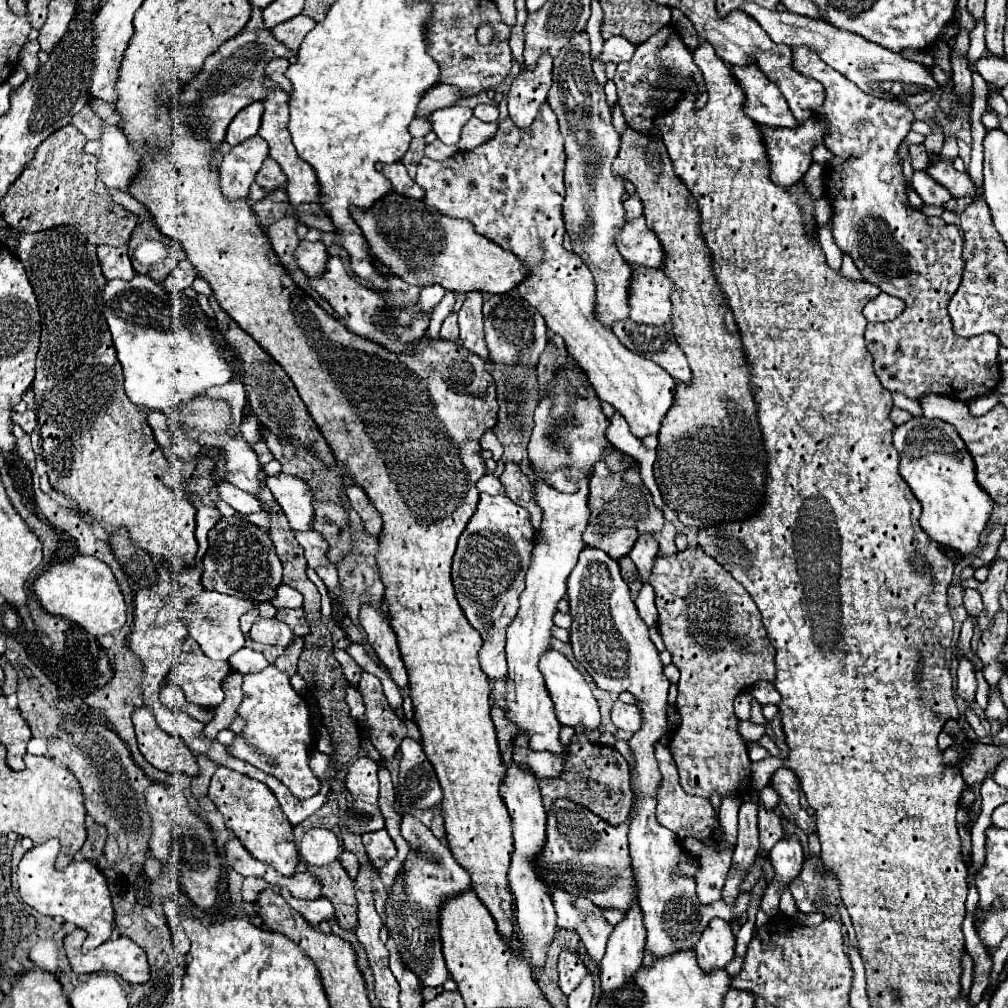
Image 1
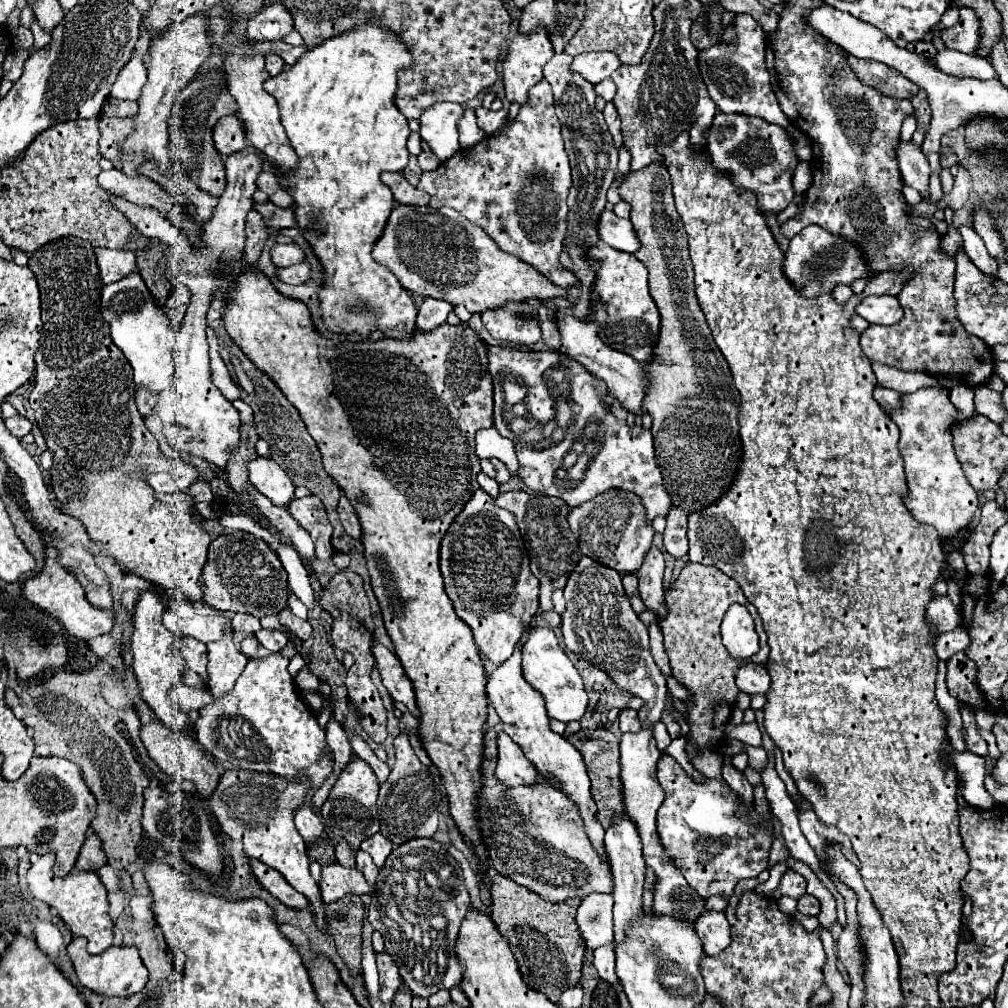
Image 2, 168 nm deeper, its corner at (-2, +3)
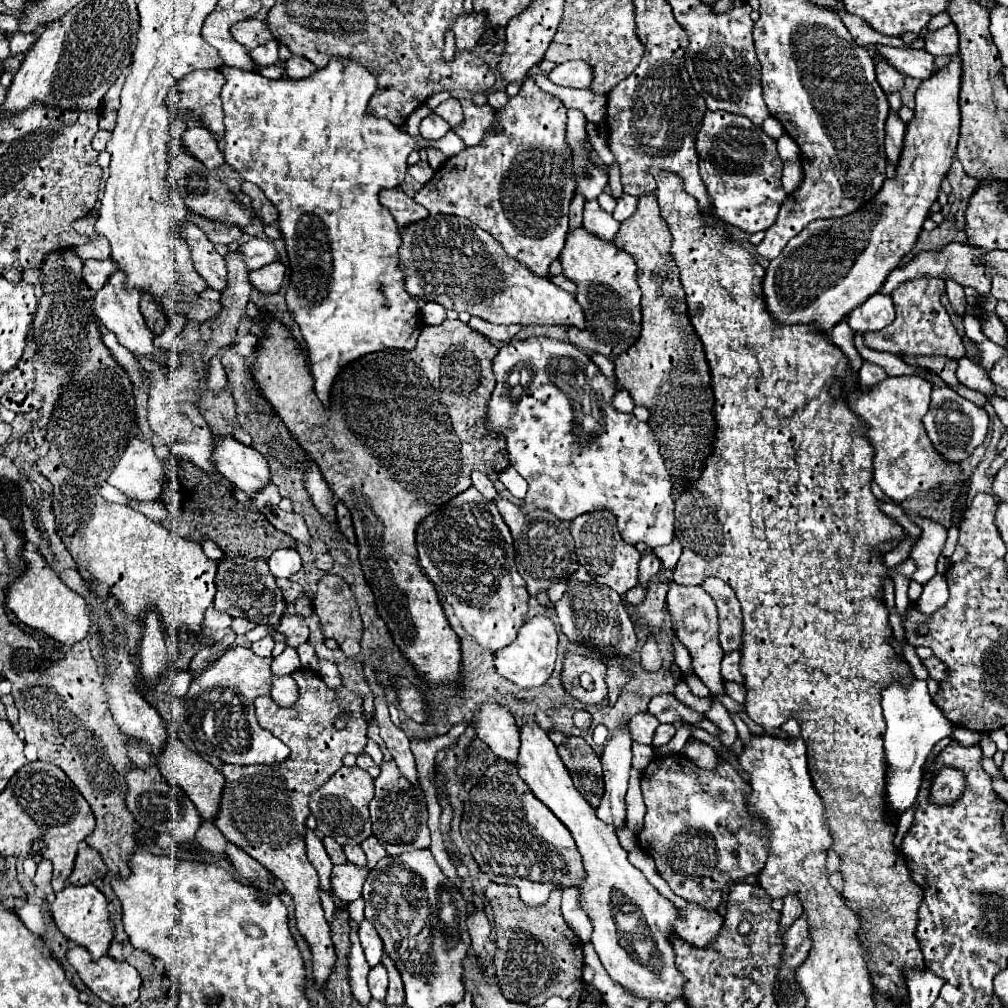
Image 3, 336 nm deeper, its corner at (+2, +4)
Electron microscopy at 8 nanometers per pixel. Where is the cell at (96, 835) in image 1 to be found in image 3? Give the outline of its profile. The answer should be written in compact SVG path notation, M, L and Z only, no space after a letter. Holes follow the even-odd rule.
M82 846L78 850L76 862L74 862L74 870L70 874L70 884L74 886L82 886L88 882L94 882L98 878L106 876L106 864L102 862L102 856L98 850L94 850L92 846Z

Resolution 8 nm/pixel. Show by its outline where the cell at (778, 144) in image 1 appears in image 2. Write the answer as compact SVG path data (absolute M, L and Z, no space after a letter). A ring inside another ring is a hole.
M720 111L714 115L706 151L714 167L726 171L726 175L734 179L734 187L738 187L738 191L754 191L758 209L764 215L780 213L792 203L792 175L798 165L798 157L794 155L792 143L782 127L758 117L726 115Z

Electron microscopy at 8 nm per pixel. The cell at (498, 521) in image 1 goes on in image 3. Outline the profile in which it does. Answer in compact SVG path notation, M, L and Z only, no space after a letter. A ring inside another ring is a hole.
M470 486L466 492L454 496L442 510L430 514L430 518L426 518L422 526L418 526L418 558L430 582L454 608L454 614L462 622L464 630L482 648L498 652L502 646L514 642L518 628L526 622L530 594L526 590L526 582L516 570L516 550L510 528L506 526L506 522L502 522L502 516L492 500L482 498L482 494L474 486Z

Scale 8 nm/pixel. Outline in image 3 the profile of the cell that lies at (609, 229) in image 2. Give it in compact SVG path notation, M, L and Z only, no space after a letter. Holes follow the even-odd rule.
M590 200L590 202L586 202L586 206L584 206L584 228L586 228L590 234L594 234L594 236L598 236L598 238L602 238L602 240L606 240L606 242L612 242L614 236L616 236L618 230L620 230L620 222L616 222L616 220L612 218L612 214L604 212L604 210L598 206L596 200Z

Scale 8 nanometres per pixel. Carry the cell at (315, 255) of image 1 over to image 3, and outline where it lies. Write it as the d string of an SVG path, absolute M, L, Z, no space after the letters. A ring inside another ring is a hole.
M248 240L246 244L240 246L240 252L244 254L244 260L250 270L258 270L266 264L272 264L278 260L278 252L272 242L268 240Z

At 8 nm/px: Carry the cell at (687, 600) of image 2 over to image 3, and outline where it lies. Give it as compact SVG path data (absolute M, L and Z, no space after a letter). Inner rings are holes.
M706 578L702 584L702 590L708 592L716 606L718 606L718 640L720 648L724 654L730 654L734 650L742 648L742 634L744 634L744 624L742 624L742 610L740 602L734 594L734 590L720 578Z

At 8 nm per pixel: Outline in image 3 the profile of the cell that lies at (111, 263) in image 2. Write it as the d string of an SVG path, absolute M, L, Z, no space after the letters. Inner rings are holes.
M106 258L106 260L84 260L84 280L86 284L92 288L92 290L100 290L106 280L118 272L118 264L112 262L112 258Z

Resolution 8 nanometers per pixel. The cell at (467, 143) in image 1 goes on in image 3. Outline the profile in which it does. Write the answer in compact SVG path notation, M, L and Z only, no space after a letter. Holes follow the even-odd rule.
M448 98L446 102L442 102L442 104L438 106L438 114L440 114L452 128L456 128L456 126L462 122L462 118L464 118L462 106L460 106L460 102L458 102L456 98Z

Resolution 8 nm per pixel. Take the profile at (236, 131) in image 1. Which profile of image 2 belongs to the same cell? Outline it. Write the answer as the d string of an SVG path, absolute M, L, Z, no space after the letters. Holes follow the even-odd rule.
M236 115L218 119L212 135L214 135L214 147L218 149L218 153L222 157L228 157L230 153L242 151L248 145L244 129L242 129L242 121L238 121Z

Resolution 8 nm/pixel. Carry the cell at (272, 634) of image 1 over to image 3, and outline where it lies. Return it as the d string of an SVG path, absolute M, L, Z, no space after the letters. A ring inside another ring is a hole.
M266 636L266 638L252 644L252 650L258 656L272 656L272 648L274 648L274 640L270 636Z

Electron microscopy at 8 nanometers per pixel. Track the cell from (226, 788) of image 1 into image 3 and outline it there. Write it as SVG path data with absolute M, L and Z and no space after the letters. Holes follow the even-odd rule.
M300 668L292 674L300 688L300 698L292 708L280 708L270 696L262 696L256 702L256 718L280 738L290 748L286 762L278 766L234 766L224 764L222 774L226 778L220 808L214 818L216 828L226 840L236 844L240 850L258 860L266 870L270 870L290 892L296 906L296 926L306 938L312 950L314 980L324 986L334 962L334 946L330 940L330 926L324 918L324 910L318 898L318 874L306 858L304 830L306 818L310 814L310 796L342 766L346 754L362 754L366 748L366 720L362 716L362 698L342 686L340 690L330 690L314 670ZM340 710L348 710L352 718L344 730L334 728L334 718Z

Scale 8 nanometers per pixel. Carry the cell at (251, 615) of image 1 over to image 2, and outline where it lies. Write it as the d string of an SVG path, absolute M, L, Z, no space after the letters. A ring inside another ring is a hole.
M236 613L232 619L232 627L234 627L234 631L240 631L240 633L256 633L262 629L260 621L246 613Z

